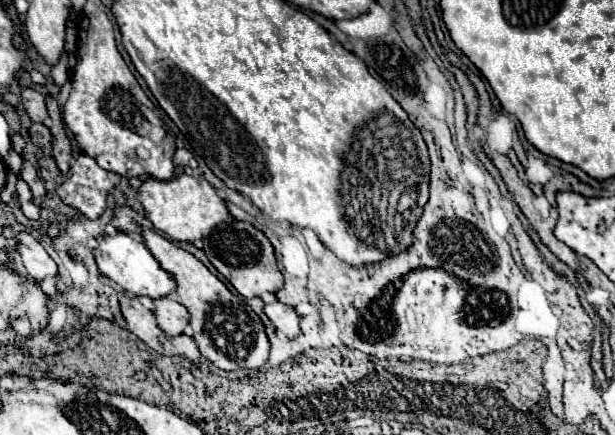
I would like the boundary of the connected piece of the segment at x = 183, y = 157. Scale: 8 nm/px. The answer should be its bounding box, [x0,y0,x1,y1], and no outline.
[174,149,198,169]

